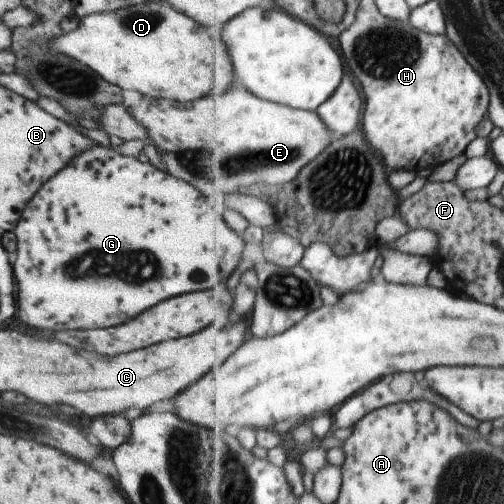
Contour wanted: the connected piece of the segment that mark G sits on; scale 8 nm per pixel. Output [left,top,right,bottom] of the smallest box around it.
[13,144,245,332]

